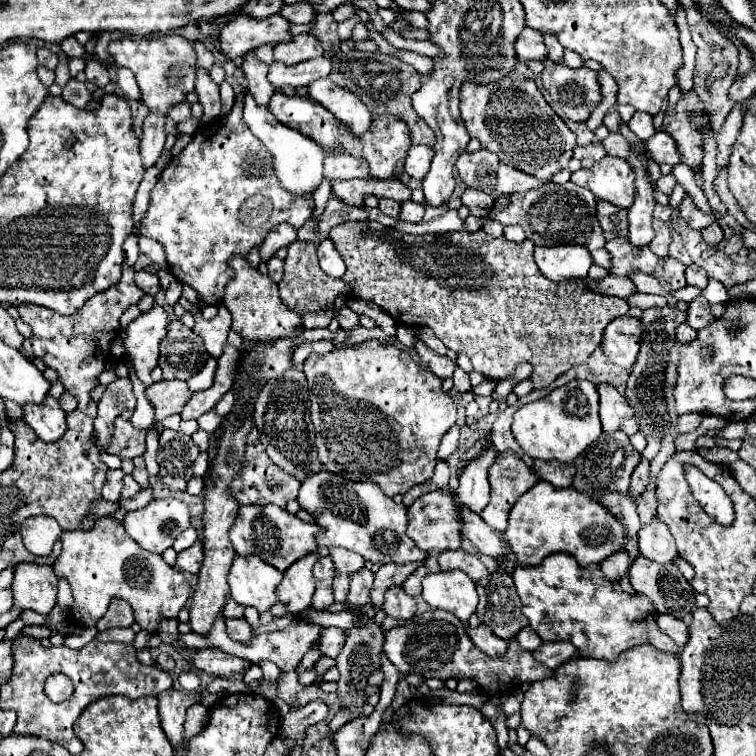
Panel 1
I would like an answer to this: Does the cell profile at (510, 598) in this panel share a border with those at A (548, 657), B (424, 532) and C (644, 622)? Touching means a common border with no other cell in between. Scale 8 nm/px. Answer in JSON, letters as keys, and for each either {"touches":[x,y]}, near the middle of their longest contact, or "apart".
{"A":"apart","B":"apart","C":{"touches":[520,599]}}

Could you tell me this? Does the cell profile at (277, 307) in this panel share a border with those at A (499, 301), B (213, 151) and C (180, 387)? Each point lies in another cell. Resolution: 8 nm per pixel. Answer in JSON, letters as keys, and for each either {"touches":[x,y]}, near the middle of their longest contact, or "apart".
{"A":{"touches":[284,302]},"B":{"touches":[231,273]},"C":"apart"}

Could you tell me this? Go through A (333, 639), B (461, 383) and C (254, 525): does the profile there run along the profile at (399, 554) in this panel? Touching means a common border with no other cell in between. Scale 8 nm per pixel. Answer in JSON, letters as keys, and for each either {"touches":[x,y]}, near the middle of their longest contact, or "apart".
{"A":"apart","B":"apart","C":{"touches":[317,533]}}

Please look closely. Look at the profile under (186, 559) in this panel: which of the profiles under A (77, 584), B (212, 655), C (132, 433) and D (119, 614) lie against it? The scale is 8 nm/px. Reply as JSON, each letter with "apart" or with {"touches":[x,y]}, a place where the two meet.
{"A":{"touches":[179,570]},"B":"apart","C":"apart","D":"apart"}

